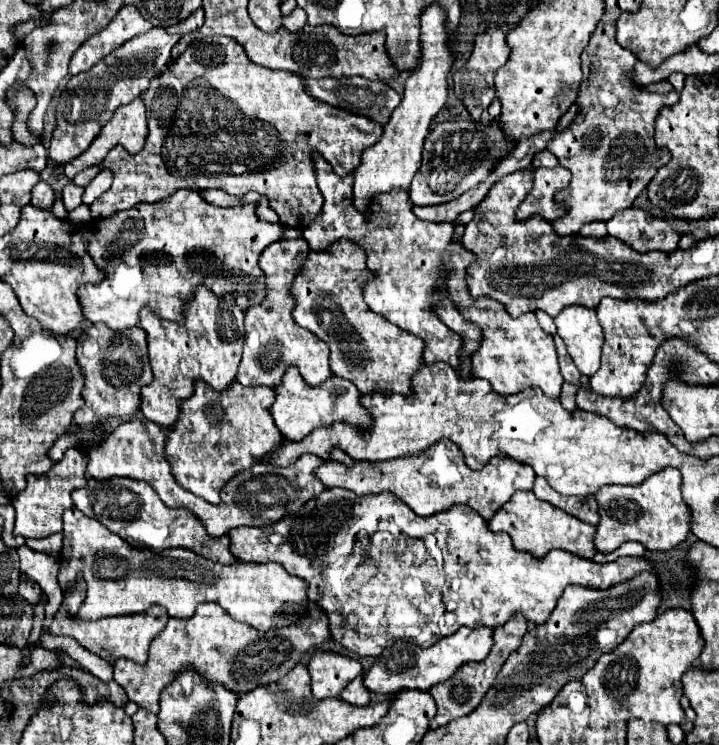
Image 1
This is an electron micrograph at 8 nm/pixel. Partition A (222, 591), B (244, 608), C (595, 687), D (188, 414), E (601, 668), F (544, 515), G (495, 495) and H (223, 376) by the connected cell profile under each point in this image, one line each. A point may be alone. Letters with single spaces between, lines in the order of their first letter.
A B
C E
D
F
G
H

